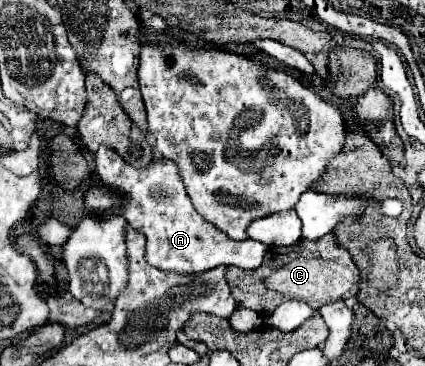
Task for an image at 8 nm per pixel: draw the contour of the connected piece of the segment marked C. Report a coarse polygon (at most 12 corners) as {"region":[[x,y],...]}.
{"region":[[332,236],[228,268],[236,304],[268,316],[356,296],[360,270]]}

